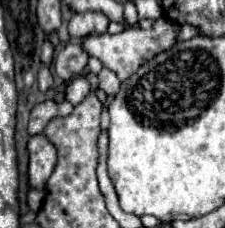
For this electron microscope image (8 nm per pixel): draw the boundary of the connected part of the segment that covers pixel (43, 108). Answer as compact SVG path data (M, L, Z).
M44 101L32 109L30 123L28 123L28 135L38 135L42 129L48 125L50 119L54 117L66 117L72 113L72 105L68 101L64 103L54 103L54 101Z

